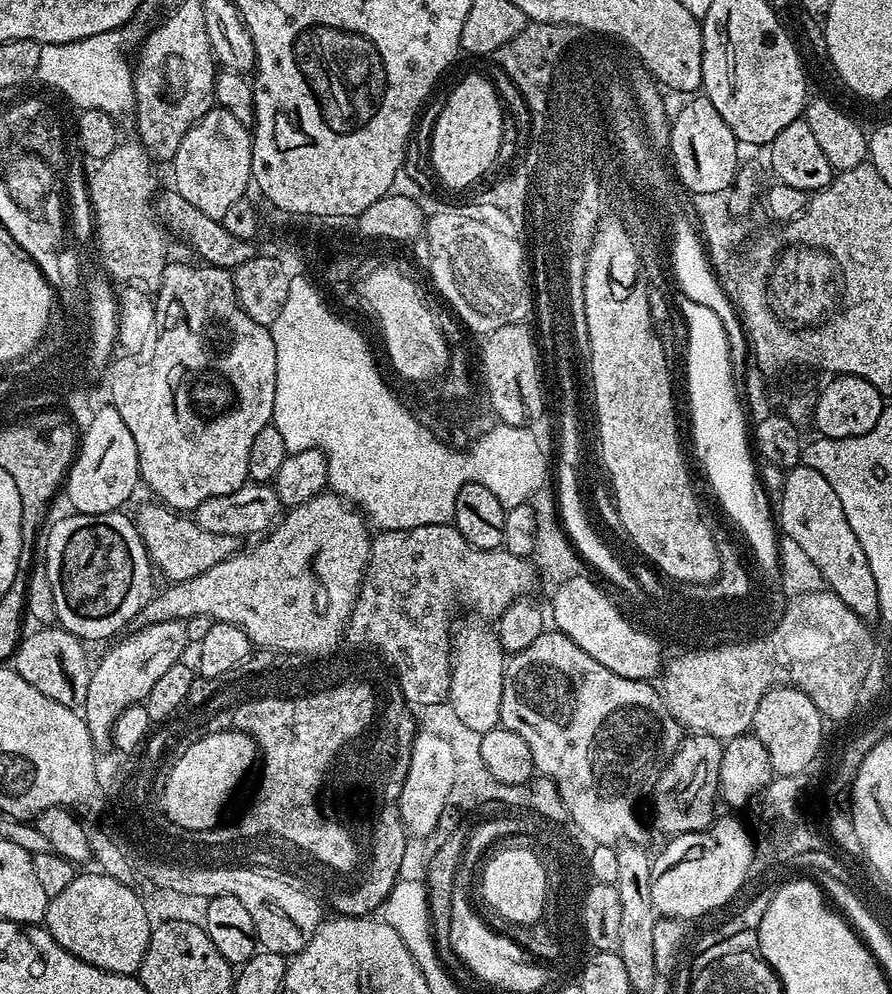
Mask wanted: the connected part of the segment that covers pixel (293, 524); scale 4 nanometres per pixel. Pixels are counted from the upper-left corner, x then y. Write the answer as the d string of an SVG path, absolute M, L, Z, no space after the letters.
M321 494L310 498L310 502L300 504L296 508L287 509L283 513L279 523L267 535L255 541L257 544L253 546L252 552L244 552L244 550L237 551L235 556L227 556L222 562L210 566L210 570L206 570L194 578L186 578L185 580L169 583L167 586L164 586L168 588L162 589L161 592L159 589L146 602L146 606L142 606L142 610L138 610L138 614L132 619L131 627L133 629L145 628L158 622L170 622L171 620L185 621L190 619L194 614L206 614L207 616L211 616L213 621L238 626L248 635L253 645L260 650L287 653L289 656L295 658L320 658L323 657L320 656L323 652L326 652L325 654L335 653L341 647L342 643L340 643L340 639L342 641L345 639L348 619L352 613L353 606L356 605L356 595L360 593L360 583L364 580L364 572L368 568L368 555L372 549L372 536L370 535L370 531L368 532L367 527L369 528L369 525L366 523L365 517L359 511L354 510L353 505L349 504L343 496Z

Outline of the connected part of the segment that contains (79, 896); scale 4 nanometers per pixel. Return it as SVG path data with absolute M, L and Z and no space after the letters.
M99 870L81 871L74 878L74 882L70 882L70 886L62 890L62 894L49 899L43 927L47 928L58 942L58 946L62 946L67 952L90 966L98 966L102 970L117 972L123 976L139 973L154 924L153 921L148 921L148 908L134 889L132 884L118 882Z

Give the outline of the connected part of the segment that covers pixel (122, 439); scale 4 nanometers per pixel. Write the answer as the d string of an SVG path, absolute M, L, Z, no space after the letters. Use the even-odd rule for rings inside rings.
M111 406L98 410L94 413L94 422L83 429L78 440L76 459L68 469L66 492L68 488L68 500L76 507L73 509L86 516L123 509L136 484L138 488L140 483L138 446L134 446L134 438L126 422L122 422L122 414L118 414L118 410Z

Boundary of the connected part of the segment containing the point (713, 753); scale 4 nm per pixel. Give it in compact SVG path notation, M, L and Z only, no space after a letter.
M688 734L681 739L680 748L672 755L672 760L660 776L660 783L656 786L656 824L665 832L665 837L671 838L691 832L700 832L713 824L714 816L708 813L708 807L721 795L720 767L724 744L713 736L703 734Z

